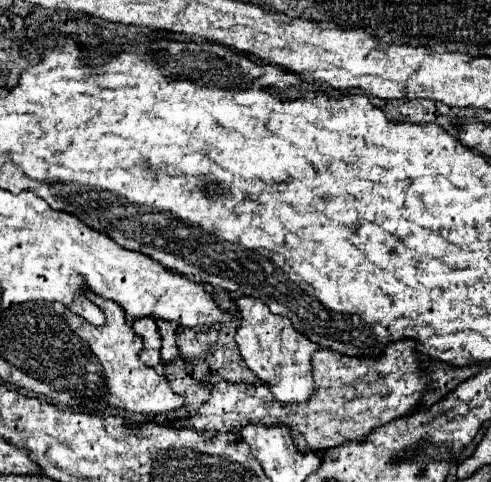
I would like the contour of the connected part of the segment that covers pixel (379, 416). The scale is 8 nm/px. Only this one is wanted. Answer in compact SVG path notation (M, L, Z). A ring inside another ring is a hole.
M413 340L393 342L379 358L349 358L333 350L319 350L313 356L313 380L313 396L307 402L279 404L265 384L233 384L217 374L207 376L205 384L211 386L209 400L197 414L183 422L173 420L171 426L195 428L207 438L215 438L219 432L235 432L247 424L287 426L299 452L325 452L345 442L365 440L375 428L407 416L429 384L429 376L415 362Z

